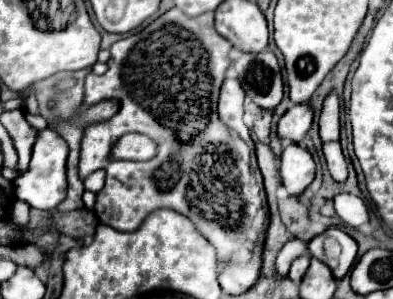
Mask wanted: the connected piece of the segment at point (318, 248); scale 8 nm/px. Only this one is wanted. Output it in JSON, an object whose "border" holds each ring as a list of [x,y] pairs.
{"border":[[[325,230],[309,242],[309,252],[331,268],[335,280],[341,280],[357,256],[357,242],[343,230]]]}

